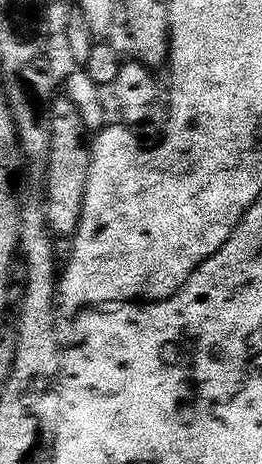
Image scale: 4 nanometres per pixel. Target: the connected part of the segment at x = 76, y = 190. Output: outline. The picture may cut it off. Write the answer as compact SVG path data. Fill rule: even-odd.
M66 95L56 96L49 106L51 123L51 146L45 162L47 168L47 201L42 202L43 213L47 216L47 226L51 228L51 236L74 238L79 230L83 204L85 203L85 187L89 179L89 163L91 150L88 142L83 142L85 130L81 114Z

